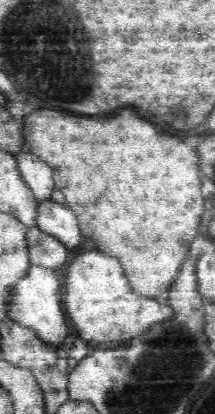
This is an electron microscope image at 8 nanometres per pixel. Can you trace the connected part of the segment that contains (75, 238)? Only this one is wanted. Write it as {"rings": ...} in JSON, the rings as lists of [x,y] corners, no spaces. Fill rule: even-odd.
{"rings":[[[39,200],[37,206],[37,227],[54,236],[67,248],[77,248],[83,244],[82,232],[79,232],[76,214],[64,203]]]}

